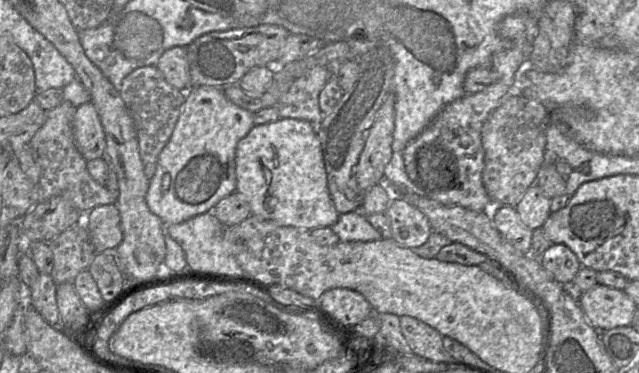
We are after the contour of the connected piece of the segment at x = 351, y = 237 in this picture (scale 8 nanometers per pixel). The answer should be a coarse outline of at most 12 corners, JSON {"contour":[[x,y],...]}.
{"contour":[[360,210],[340,214],[331,228],[342,242],[381,234]]}

